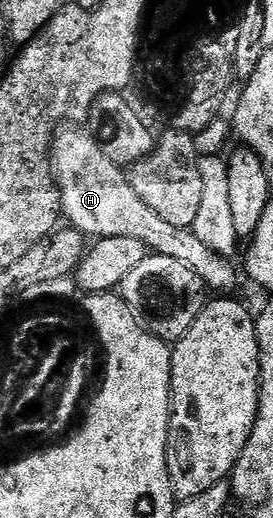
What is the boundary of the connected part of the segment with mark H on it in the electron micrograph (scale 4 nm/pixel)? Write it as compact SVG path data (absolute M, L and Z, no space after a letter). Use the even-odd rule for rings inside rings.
M65 131L56 133L51 159L57 190L61 194L61 210L72 227L89 238L139 238L150 253L175 258L175 262L191 266L210 293L236 293L233 291L237 288L237 272L233 269L232 259L218 255L199 242L192 228L180 228L171 226L171 222L163 222L163 218L159 218L155 210L151 210L151 206L135 194L122 165L111 162L92 135L89 137L85 132Z

